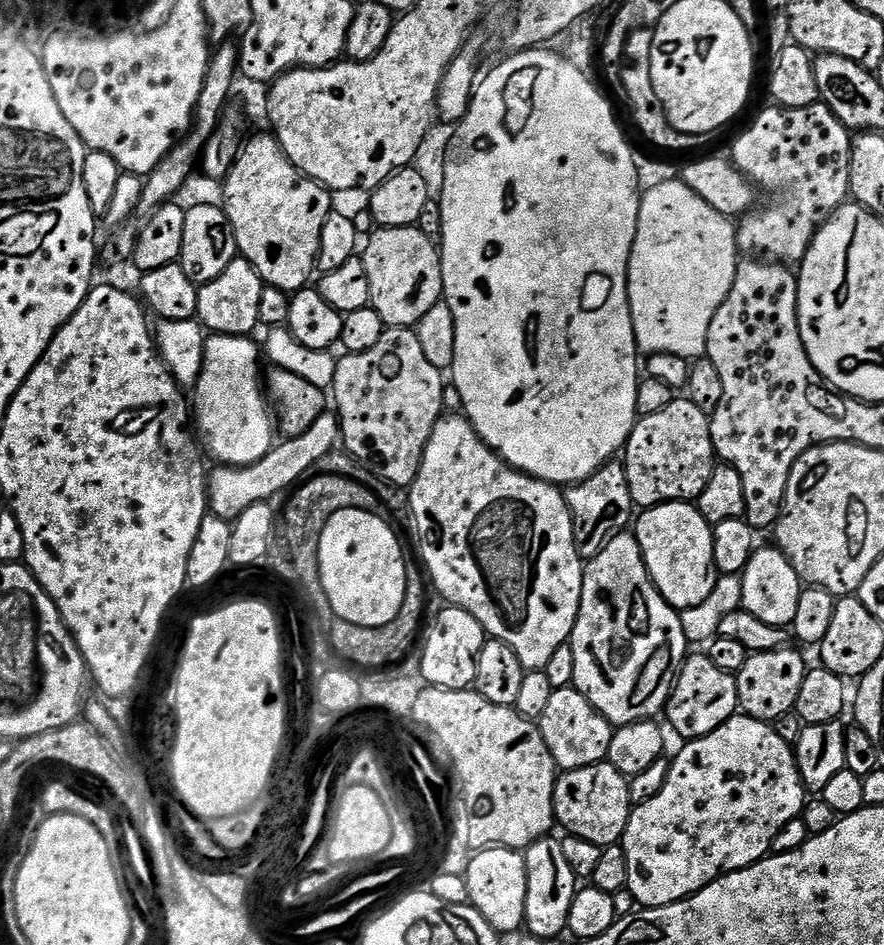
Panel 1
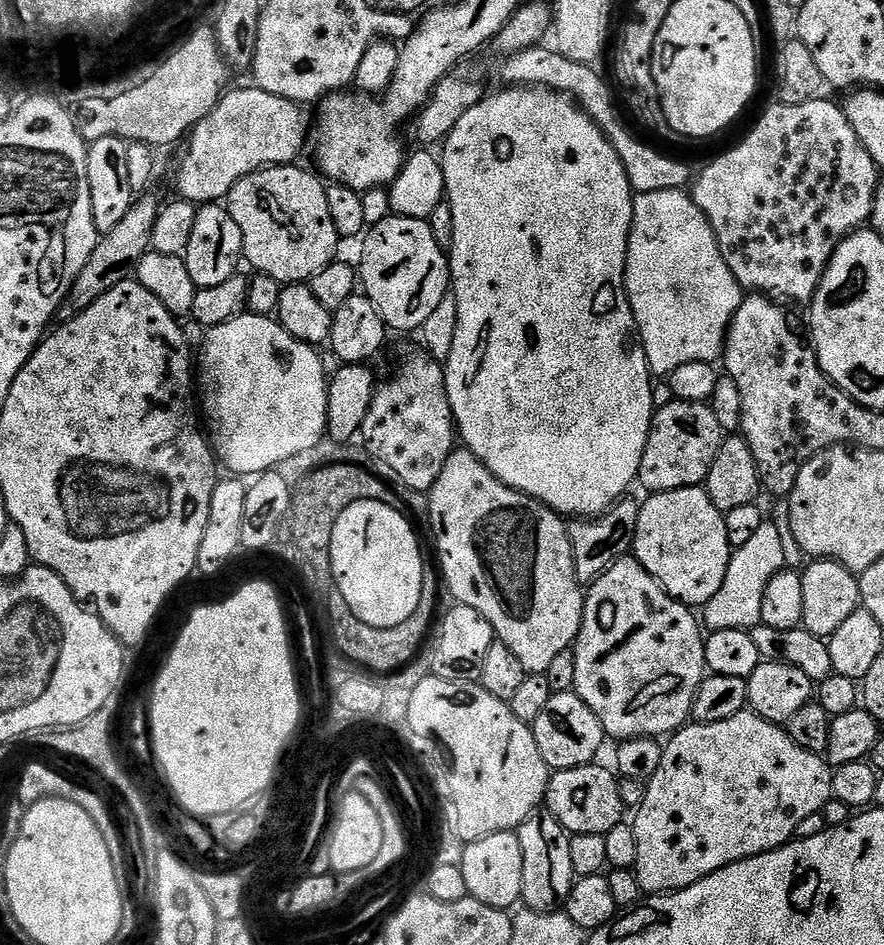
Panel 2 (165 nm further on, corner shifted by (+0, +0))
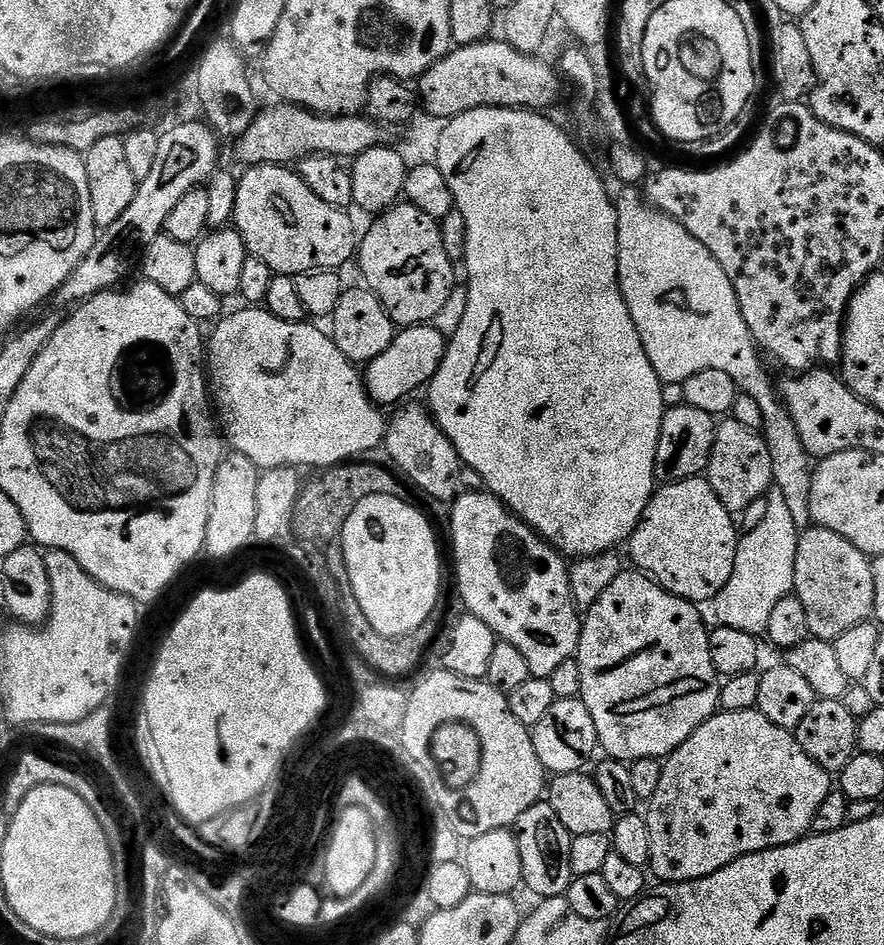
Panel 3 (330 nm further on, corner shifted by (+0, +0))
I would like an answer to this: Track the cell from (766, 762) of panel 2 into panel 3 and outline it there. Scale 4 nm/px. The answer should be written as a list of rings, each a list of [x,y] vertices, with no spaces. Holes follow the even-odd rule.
[[[756,708],[741,712],[717,711],[678,750],[663,761],[662,782],[647,805],[650,826],[650,872],[660,882],[681,884],[706,878],[743,856],[781,848],[812,832],[814,814],[826,794],[834,791],[833,777],[798,746],[789,729],[774,726]]]

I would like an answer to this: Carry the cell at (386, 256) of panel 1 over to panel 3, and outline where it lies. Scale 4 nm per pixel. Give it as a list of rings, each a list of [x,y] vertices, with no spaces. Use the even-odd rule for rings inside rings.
[[[407,202],[397,203],[389,210],[373,219],[368,233],[363,233],[358,244],[358,261],[360,272],[364,275],[363,283],[368,291],[373,292],[382,302],[382,306],[390,314],[392,323],[400,328],[409,328],[411,324],[427,324],[435,321],[438,310],[442,310],[446,298],[450,298],[454,287],[452,281],[453,260],[446,254],[446,246],[442,246],[440,225],[430,214],[422,214],[418,206]]]

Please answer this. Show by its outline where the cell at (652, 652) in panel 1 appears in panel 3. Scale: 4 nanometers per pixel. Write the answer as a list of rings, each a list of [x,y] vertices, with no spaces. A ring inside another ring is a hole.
[[[639,570],[631,571],[621,571],[620,576],[614,578],[614,582],[610,582],[610,586],[603,592],[602,598],[598,598],[598,602],[594,602],[594,606],[587,609],[586,615],[583,617],[580,626],[580,644],[576,647],[574,657],[578,662],[578,670],[582,674],[582,690],[579,699],[583,700],[586,710],[590,710],[590,714],[594,718],[594,730],[598,730],[600,748],[605,757],[625,762],[633,760],[663,761],[674,750],[678,750],[678,746],[682,746],[682,742],[686,742],[686,738],[690,738],[690,734],[694,734],[694,730],[698,730],[698,726],[702,726],[702,722],[706,722],[711,716],[716,715],[720,708],[722,677],[710,658],[710,628],[709,625],[704,625],[704,620],[700,617],[701,609],[691,600],[683,600],[670,594],[651,576],[645,576]]]

